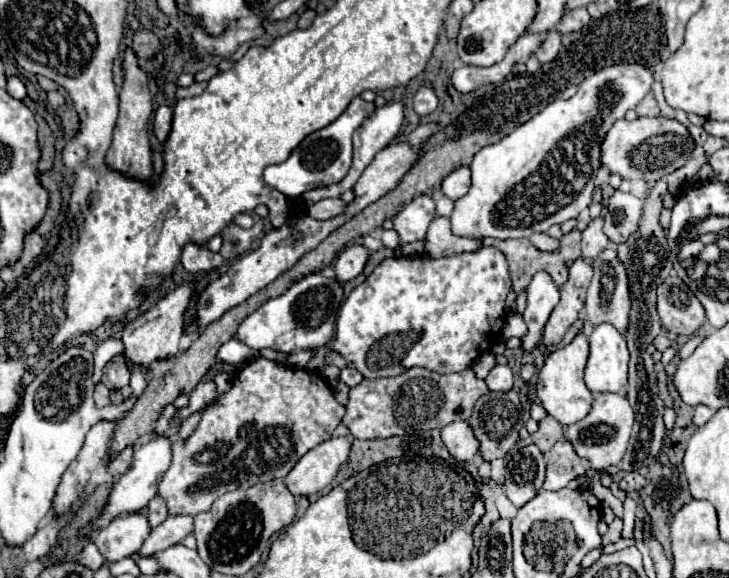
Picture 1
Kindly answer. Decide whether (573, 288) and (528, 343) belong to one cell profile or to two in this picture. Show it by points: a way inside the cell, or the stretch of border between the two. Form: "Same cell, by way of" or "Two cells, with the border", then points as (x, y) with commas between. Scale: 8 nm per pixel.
Two cells, with the border (542, 341), (542, 335), (545, 324), (547, 323), (549, 316), (551, 316), (551, 312), (553, 312), (555, 306), (559, 303), (560, 287)

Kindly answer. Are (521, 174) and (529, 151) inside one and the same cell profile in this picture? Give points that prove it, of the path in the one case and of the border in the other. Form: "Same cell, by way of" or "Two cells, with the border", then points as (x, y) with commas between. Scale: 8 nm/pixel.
Same cell, by way of (517, 169)

